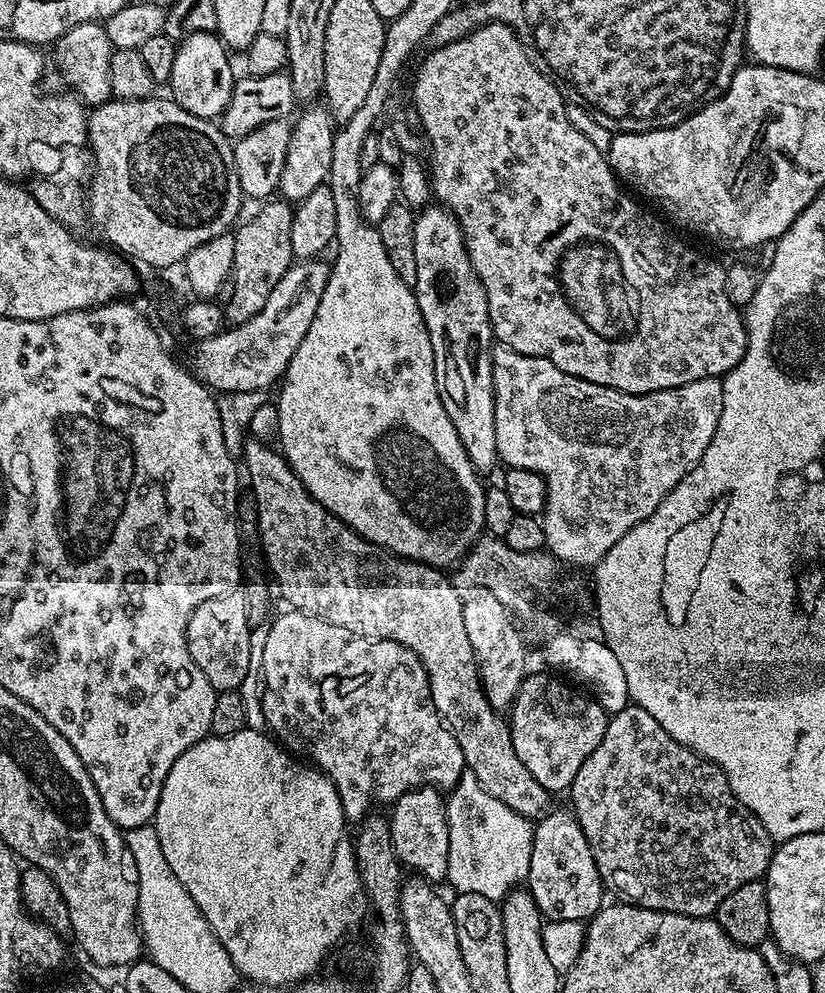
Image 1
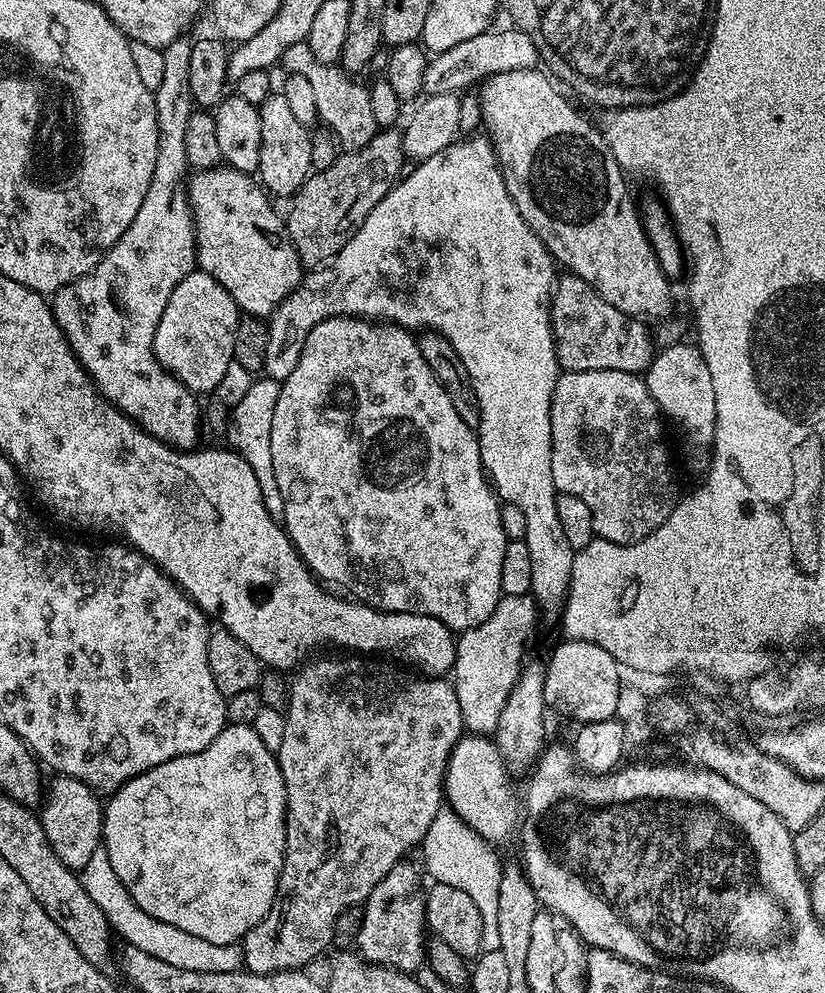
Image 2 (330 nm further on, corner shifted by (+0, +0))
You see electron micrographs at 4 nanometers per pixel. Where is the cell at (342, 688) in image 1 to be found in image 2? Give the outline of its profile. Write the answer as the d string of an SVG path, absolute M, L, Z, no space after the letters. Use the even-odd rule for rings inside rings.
M320 654L309 659L295 673L296 681L291 681L288 711L283 713L284 741L278 747L278 759L282 778L286 782L286 850L284 851L284 865L282 874L278 878L278 890L272 903L268 916L254 926L243 938L244 950L243 967L254 974L270 974L271 972L291 972L303 969L304 964L311 962L315 956L320 956L324 951L329 951L332 942L332 931L336 916L342 914L344 908L355 908L363 905L368 895L390 874L395 864L401 863L404 856L412 847L423 845L426 830L430 830L430 822L442 810L444 795L444 775L448 769L448 760L460 737L465 735L462 706L458 706L458 694L451 683L447 684L444 678L425 678L420 674L407 676L399 667L391 663L379 664L379 659L365 658L360 654Z

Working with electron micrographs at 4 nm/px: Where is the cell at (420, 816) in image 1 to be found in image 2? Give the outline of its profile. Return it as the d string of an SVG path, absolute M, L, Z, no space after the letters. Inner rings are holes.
M409 862L395 864L374 886L362 907L364 921L362 930L358 930L354 948L369 964L384 964L387 968L396 968L409 974L419 973L425 963L426 925L424 922L425 885L420 885L421 873Z

